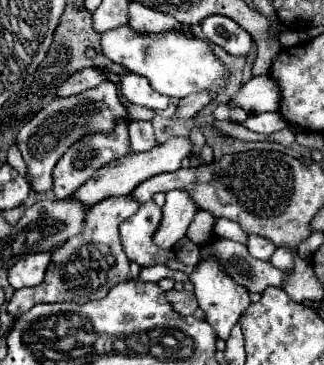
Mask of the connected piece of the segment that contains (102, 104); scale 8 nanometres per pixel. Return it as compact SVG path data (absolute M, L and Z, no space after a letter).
M104 81L94 89L82 91L74 97L56 97L50 105L46 105L40 113L36 113L18 133L16 145L24 157L24 163L28 167L26 181L30 183L32 193L42 193L52 187L52 169L58 163L58 157L62 157L62 151L66 151L74 141L82 139L88 131L102 131L110 133L116 119L114 117L128 117L124 105L118 99L118 89L114 83Z

